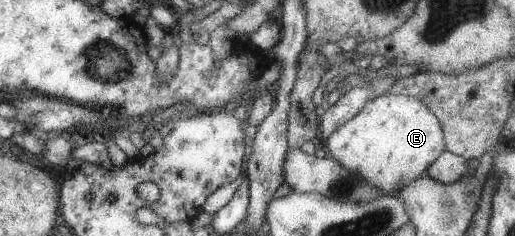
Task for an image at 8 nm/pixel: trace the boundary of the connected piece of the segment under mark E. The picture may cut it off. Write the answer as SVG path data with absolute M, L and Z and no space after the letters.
M391 93L367 101L365 106L353 118L343 123L326 142L329 156L385 195L397 195L405 185L421 178L426 174L429 165L446 150L444 132L434 112L413 97Z

